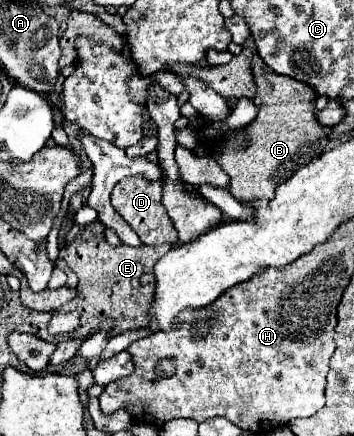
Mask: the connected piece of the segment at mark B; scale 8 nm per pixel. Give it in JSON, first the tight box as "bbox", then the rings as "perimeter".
{"bbox":[214,55,328,203],"perimeter":[[[258,55],[252,59],[252,73],[258,85],[258,93],[254,97],[258,115],[246,127],[250,147],[238,149],[232,139],[224,139],[214,153],[214,159],[230,175],[232,197],[242,203],[270,201],[274,197],[274,189],[288,177],[292,177],[292,173],[300,165],[306,165],[308,161],[320,157],[328,143],[324,127],[316,121],[318,95],[310,85],[274,73]]]}

